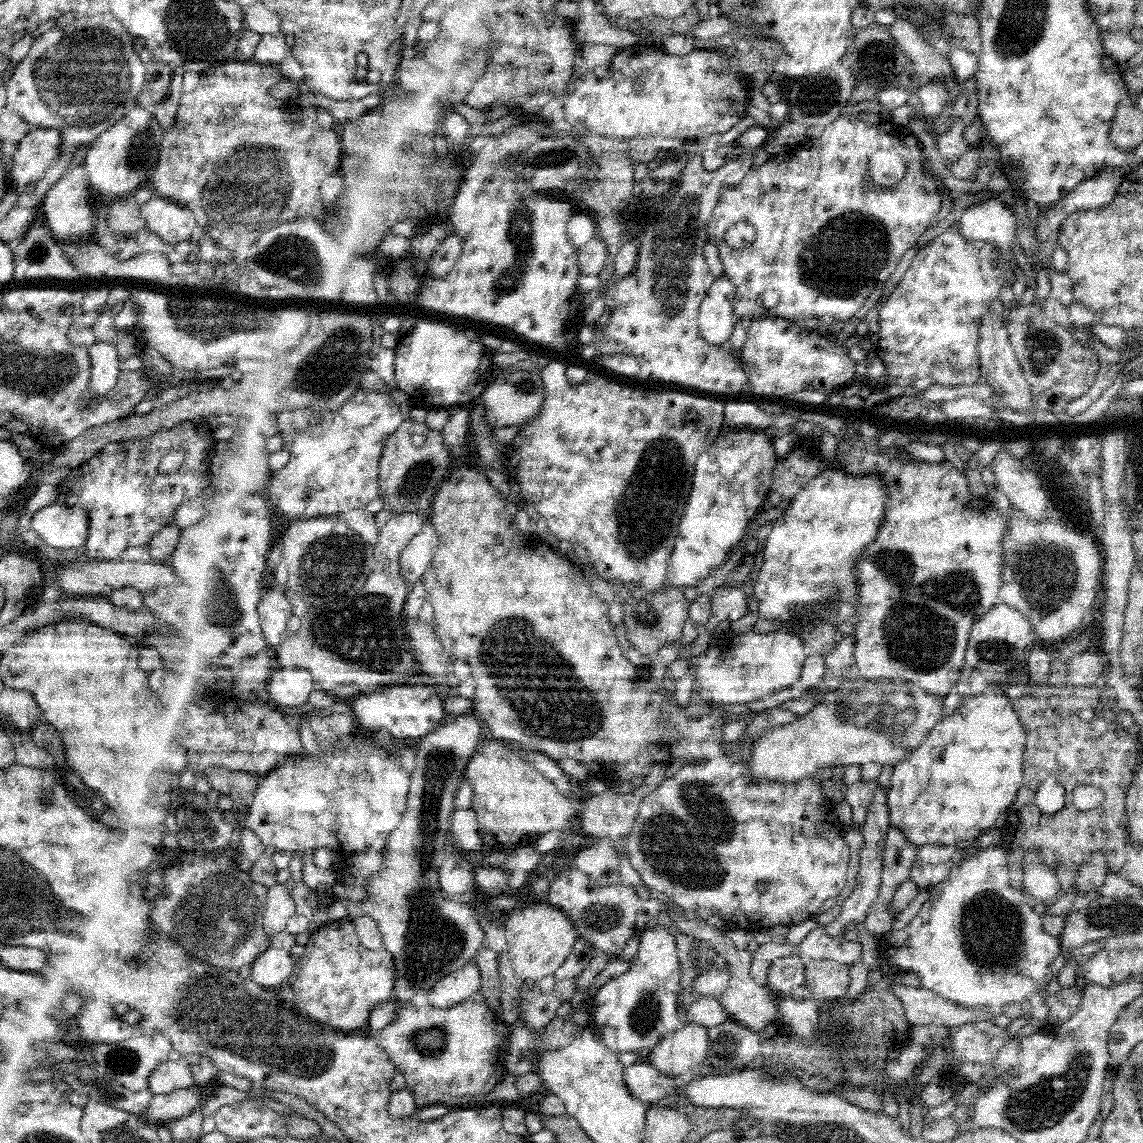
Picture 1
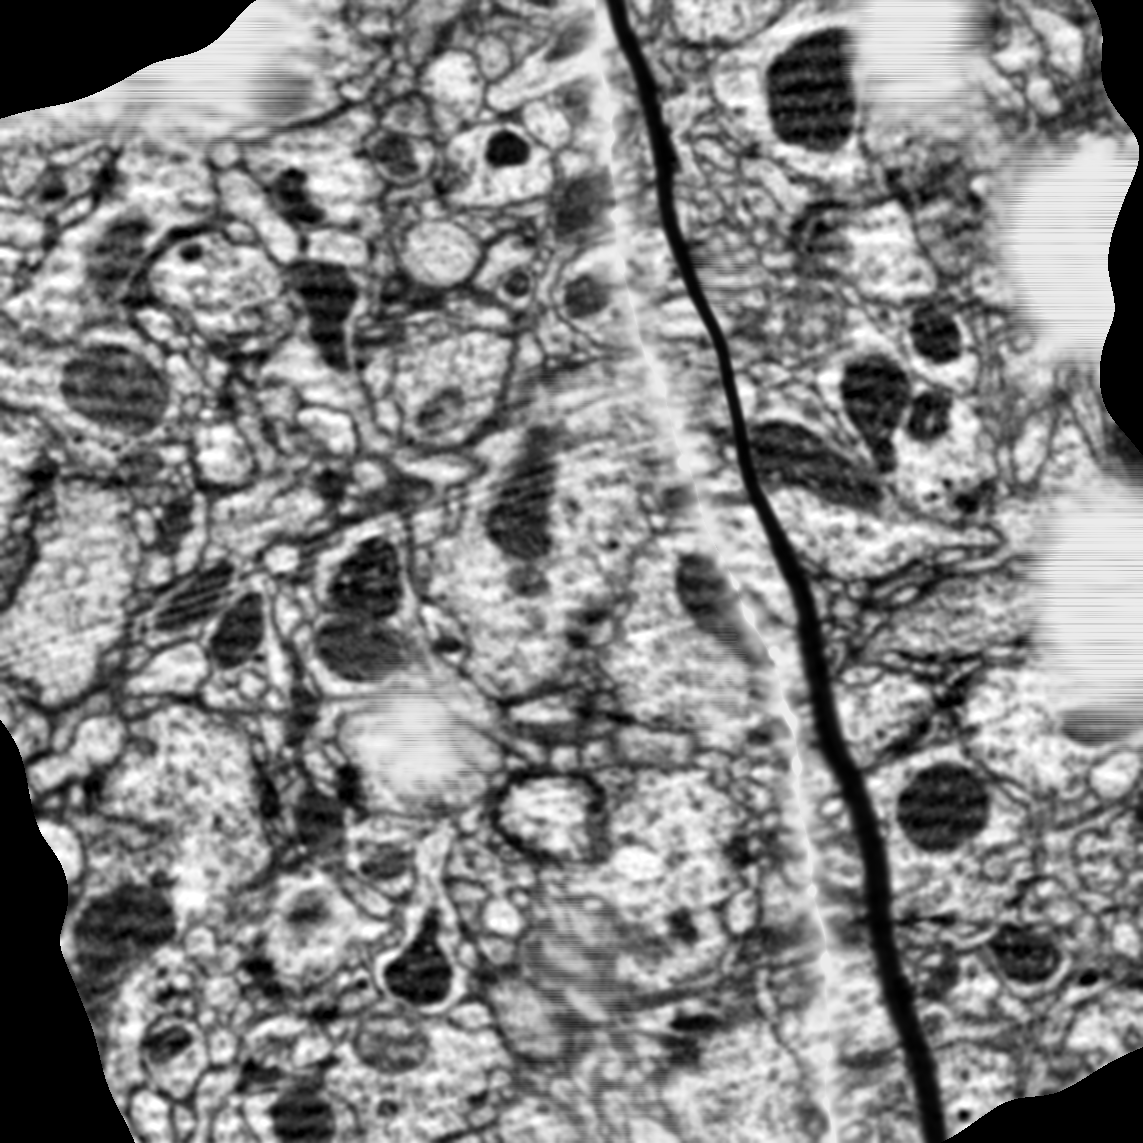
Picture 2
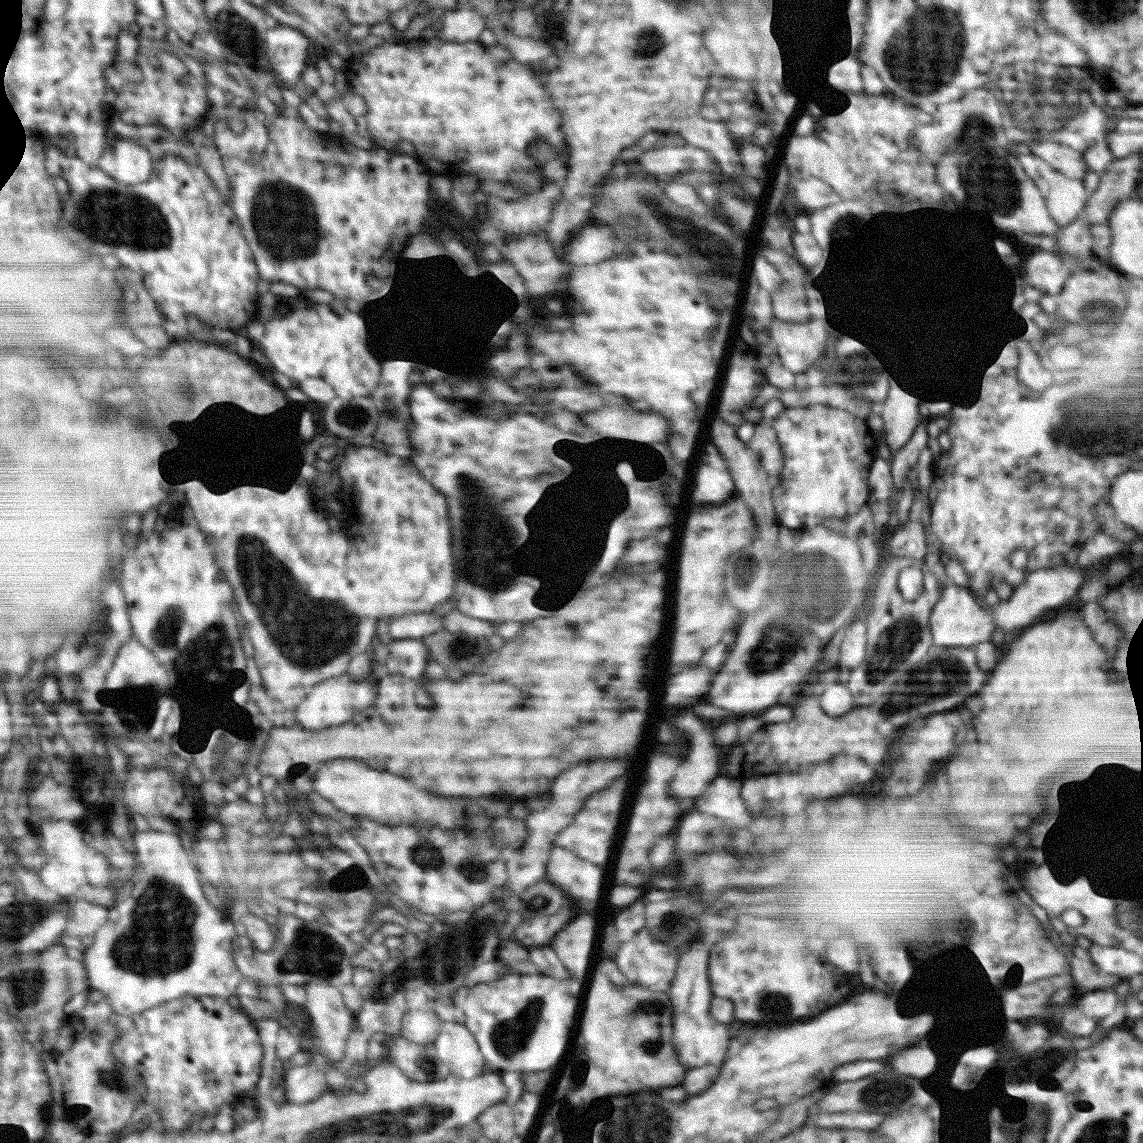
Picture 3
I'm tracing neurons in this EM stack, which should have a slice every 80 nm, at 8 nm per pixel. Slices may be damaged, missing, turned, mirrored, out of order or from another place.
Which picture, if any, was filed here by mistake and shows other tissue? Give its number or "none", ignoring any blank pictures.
none

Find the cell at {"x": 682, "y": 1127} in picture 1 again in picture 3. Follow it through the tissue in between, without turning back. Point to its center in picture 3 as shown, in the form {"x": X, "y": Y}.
{"x": 498, "y": 1124}

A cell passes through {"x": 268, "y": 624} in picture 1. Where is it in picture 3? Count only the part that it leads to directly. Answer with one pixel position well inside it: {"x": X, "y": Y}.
{"x": 854, "y": 645}

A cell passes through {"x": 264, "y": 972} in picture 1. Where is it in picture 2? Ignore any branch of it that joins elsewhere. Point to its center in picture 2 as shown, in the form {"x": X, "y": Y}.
{"x": 158, "y": 325}

